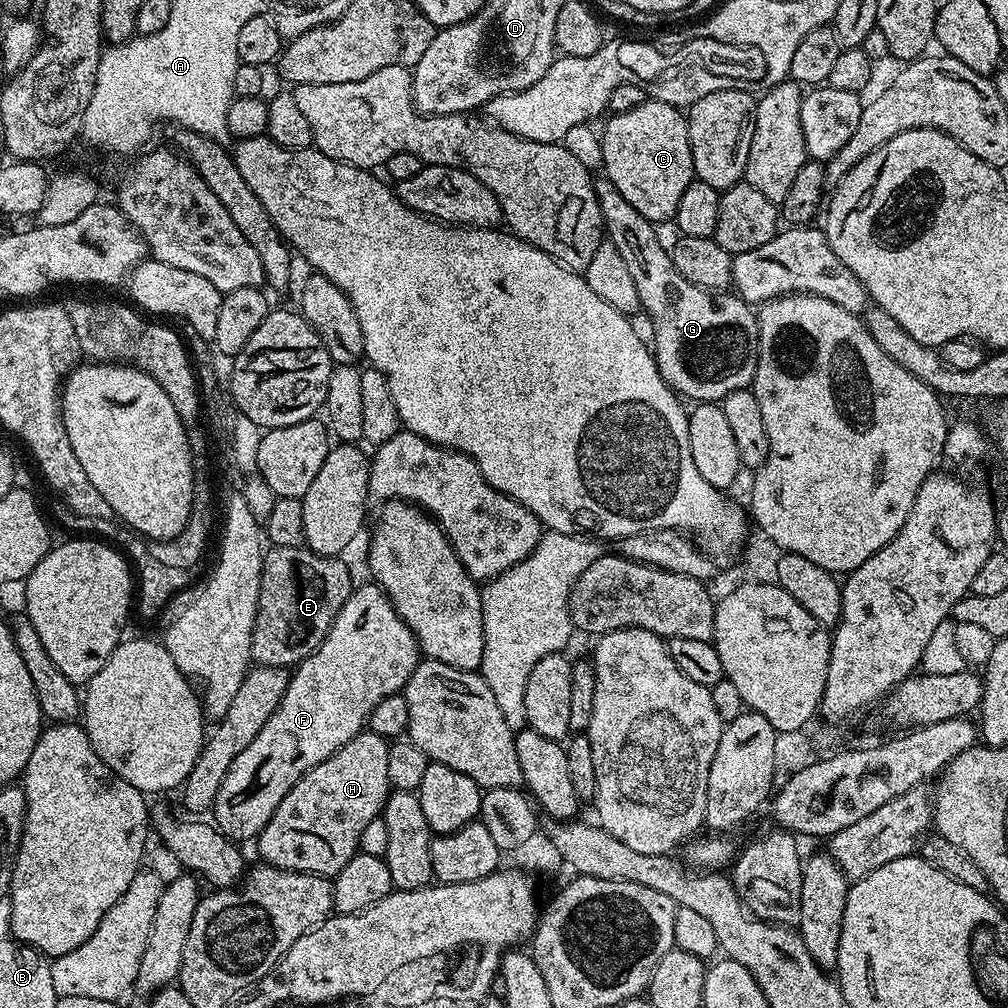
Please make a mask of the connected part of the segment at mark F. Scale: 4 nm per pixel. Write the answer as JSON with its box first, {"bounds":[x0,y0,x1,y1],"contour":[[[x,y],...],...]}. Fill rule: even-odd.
{"bounds":[210,582,422,842],"contour":[[[375,582],[367,583],[362,585],[361,588],[360,585],[353,587],[351,596],[340,607],[340,612],[334,618],[328,633],[324,635],[322,643],[305,660],[301,660],[299,664],[295,665],[294,671],[288,678],[286,694],[278,702],[274,714],[270,714],[266,726],[262,726],[262,730],[258,730],[258,734],[254,734],[254,742],[250,742],[250,746],[246,746],[246,750],[242,750],[242,754],[238,754],[238,758],[234,758],[230,770],[226,770],[226,778],[222,778],[222,786],[218,786],[216,801],[212,803],[210,812],[211,815],[216,815],[216,820],[214,819],[215,827],[219,828],[229,840],[245,842],[244,840],[250,839],[251,836],[252,839],[259,837],[261,830],[266,826],[266,822],[270,822],[274,810],[278,810],[282,798],[286,798],[286,794],[290,794],[292,787],[314,766],[318,766],[318,762],[326,762],[326,758],[330,758],[330,754],[334,754],[338,750],[342,750],[342,746],[346,746],[346,742],[350,742],[350,738],[354,738],[358,733],[365,731],[368,716],[374,710],[374,706],[378,706],[378,702],[382,702],[382,698],[403,693],[410,674],[414,674],[416,665],[420,663],[422,659],[420,643],[416,641],[416,636],[410,630],[410,626],[406,626],[406,622],[396,613],[390,598],[384,593],[384,589]]]}

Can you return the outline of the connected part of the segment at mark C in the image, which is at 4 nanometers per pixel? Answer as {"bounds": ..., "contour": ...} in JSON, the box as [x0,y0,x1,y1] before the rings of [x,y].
{"bounds":[600,98,694,222],"contour":[[[648,98],[642,106],[609,115],[607,120],[600,140],[603,175],[618,186],[622,198],[626,198],[638,214],[653,222],[671,221],[686,186],[694,179],[685,113],[666,102]]]}

